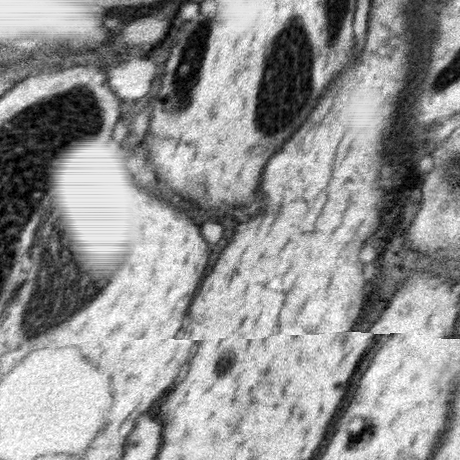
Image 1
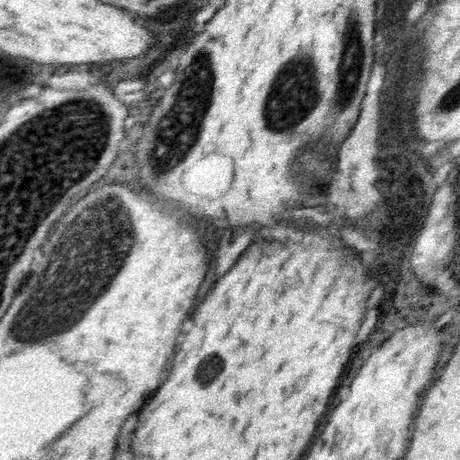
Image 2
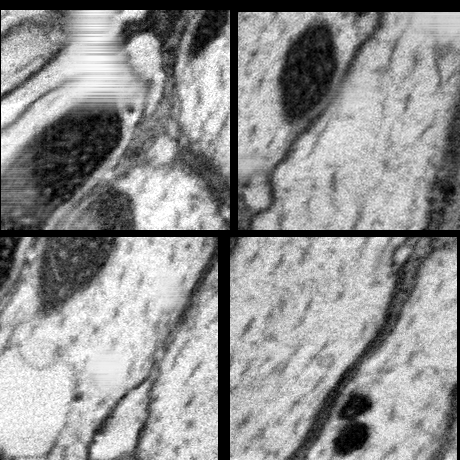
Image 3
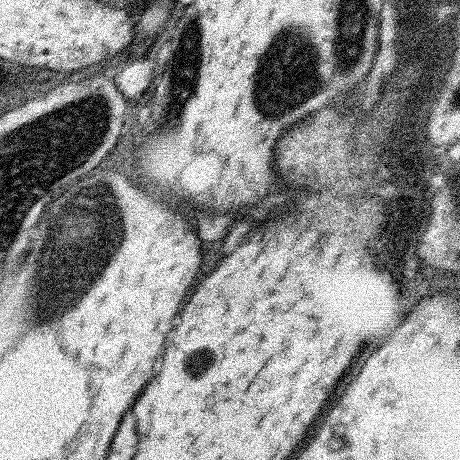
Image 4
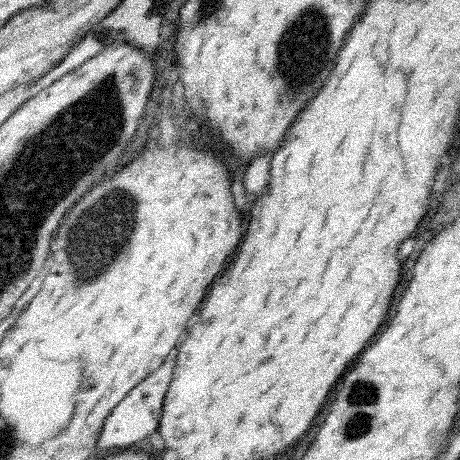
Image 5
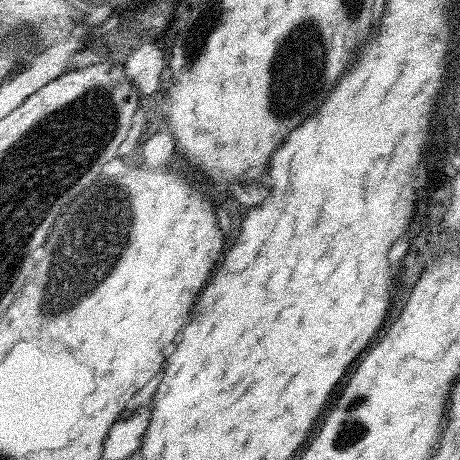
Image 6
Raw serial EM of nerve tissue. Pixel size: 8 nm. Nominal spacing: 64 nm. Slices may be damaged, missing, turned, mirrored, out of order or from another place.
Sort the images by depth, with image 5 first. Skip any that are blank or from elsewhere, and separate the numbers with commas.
5, 3, 6, 1, 4, 2

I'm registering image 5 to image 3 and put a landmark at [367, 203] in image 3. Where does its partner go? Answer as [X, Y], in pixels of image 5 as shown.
[362, 194]

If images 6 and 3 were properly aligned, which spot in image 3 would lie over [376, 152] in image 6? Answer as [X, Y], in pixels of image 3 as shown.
[383, 163]

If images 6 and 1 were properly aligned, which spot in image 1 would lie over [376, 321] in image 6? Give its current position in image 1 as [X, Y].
[358, 313]

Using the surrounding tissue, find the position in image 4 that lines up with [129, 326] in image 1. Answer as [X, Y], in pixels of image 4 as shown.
[125, 313]

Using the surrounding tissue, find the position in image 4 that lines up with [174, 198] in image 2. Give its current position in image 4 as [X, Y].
[159, 200]

